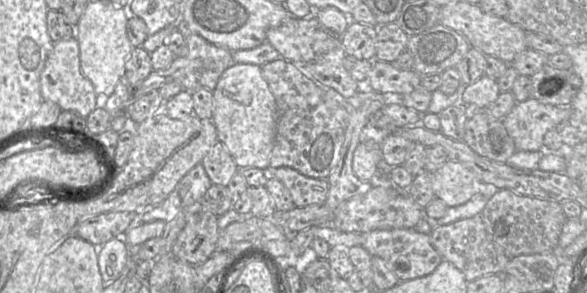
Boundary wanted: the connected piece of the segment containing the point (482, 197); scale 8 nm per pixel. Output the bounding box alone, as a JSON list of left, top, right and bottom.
[425,185,498,229]

